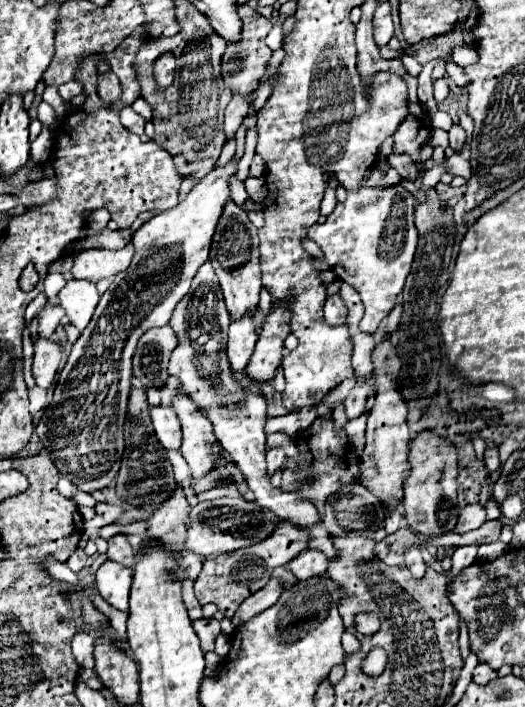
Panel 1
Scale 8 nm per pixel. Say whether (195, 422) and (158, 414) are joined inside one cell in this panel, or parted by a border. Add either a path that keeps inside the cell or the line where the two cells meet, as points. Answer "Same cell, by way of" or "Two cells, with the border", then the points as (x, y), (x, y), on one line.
Two cells, with the border (170, 405), (176, 411), (176, 414), (180, 419), (180, 424), (182, 427), (183, 442), (180, 451)

